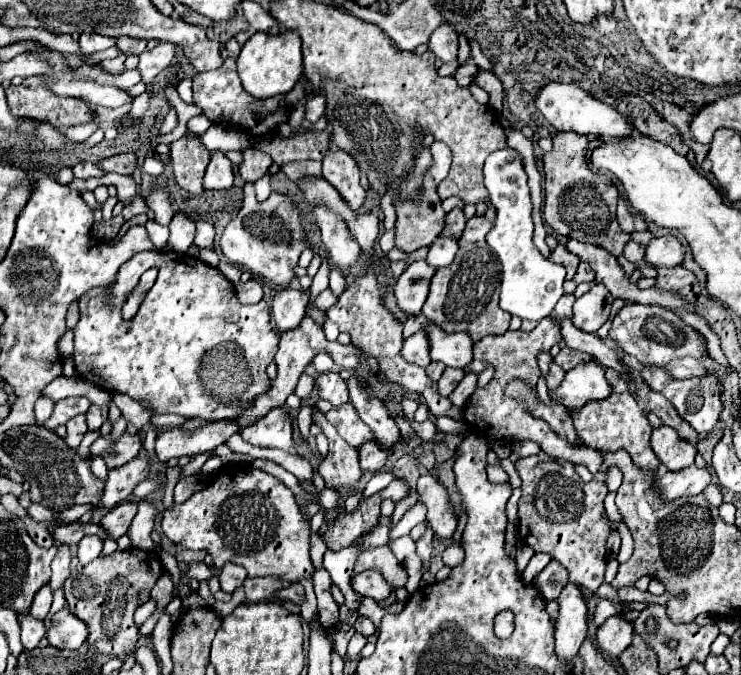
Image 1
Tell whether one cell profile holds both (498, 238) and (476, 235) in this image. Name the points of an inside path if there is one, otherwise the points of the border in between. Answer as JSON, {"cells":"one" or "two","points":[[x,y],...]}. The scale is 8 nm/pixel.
{"cells":"two","points":[[493,224],[493,227],[489,229],[489,234],[486,236],[486,242],[490,245],[490,248],[497,254],[498,260],[501,262],[501,278]]}

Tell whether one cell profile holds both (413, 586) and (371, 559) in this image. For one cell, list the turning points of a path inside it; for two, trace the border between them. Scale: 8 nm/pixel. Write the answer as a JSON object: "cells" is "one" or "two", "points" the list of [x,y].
{"cells":"two","points":[[388,545],[390,547],[390,550],[394,553],[394,556],[396,556],[396,558],[402,564],[404,564],[408,572],[409,578],[405,587]]}

